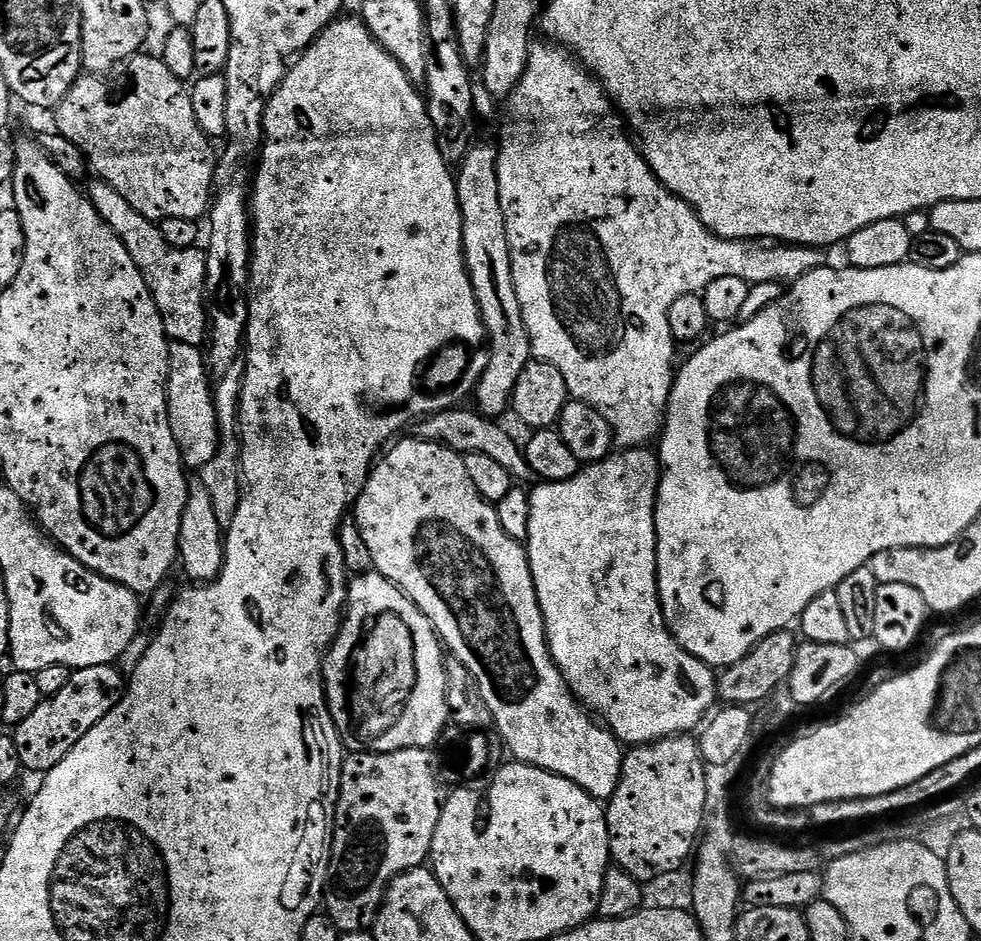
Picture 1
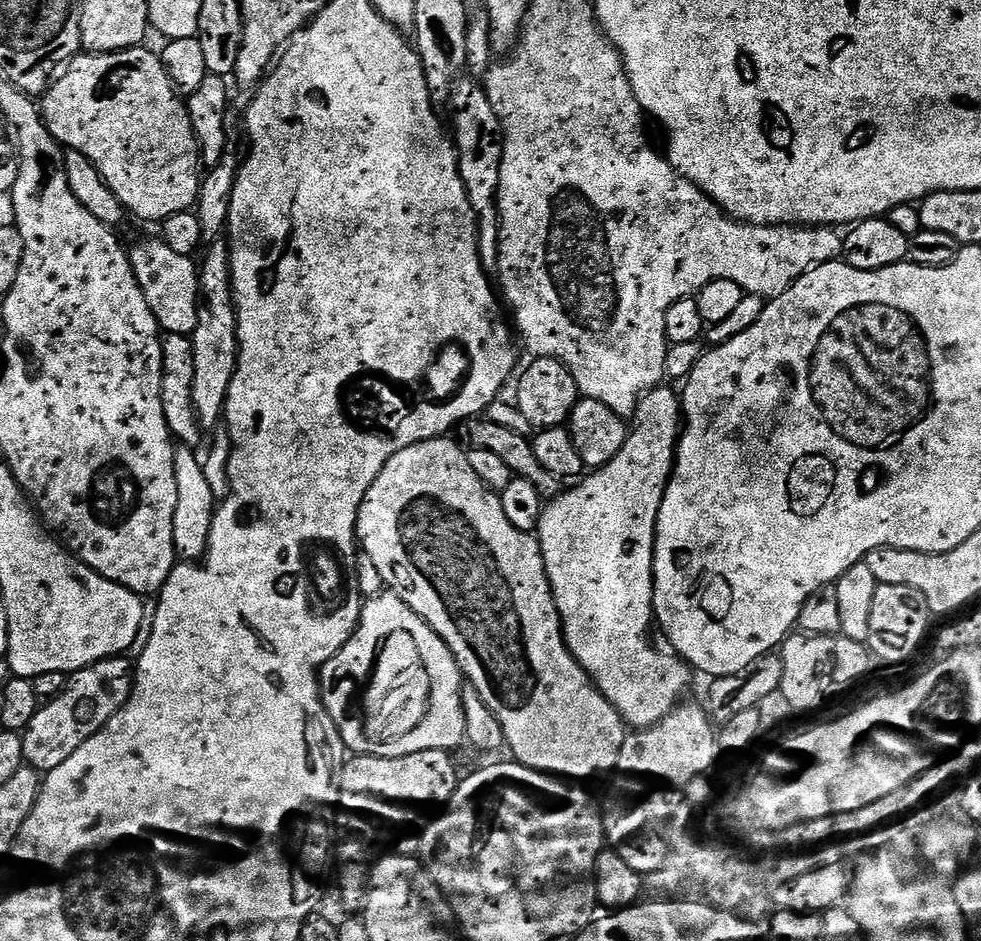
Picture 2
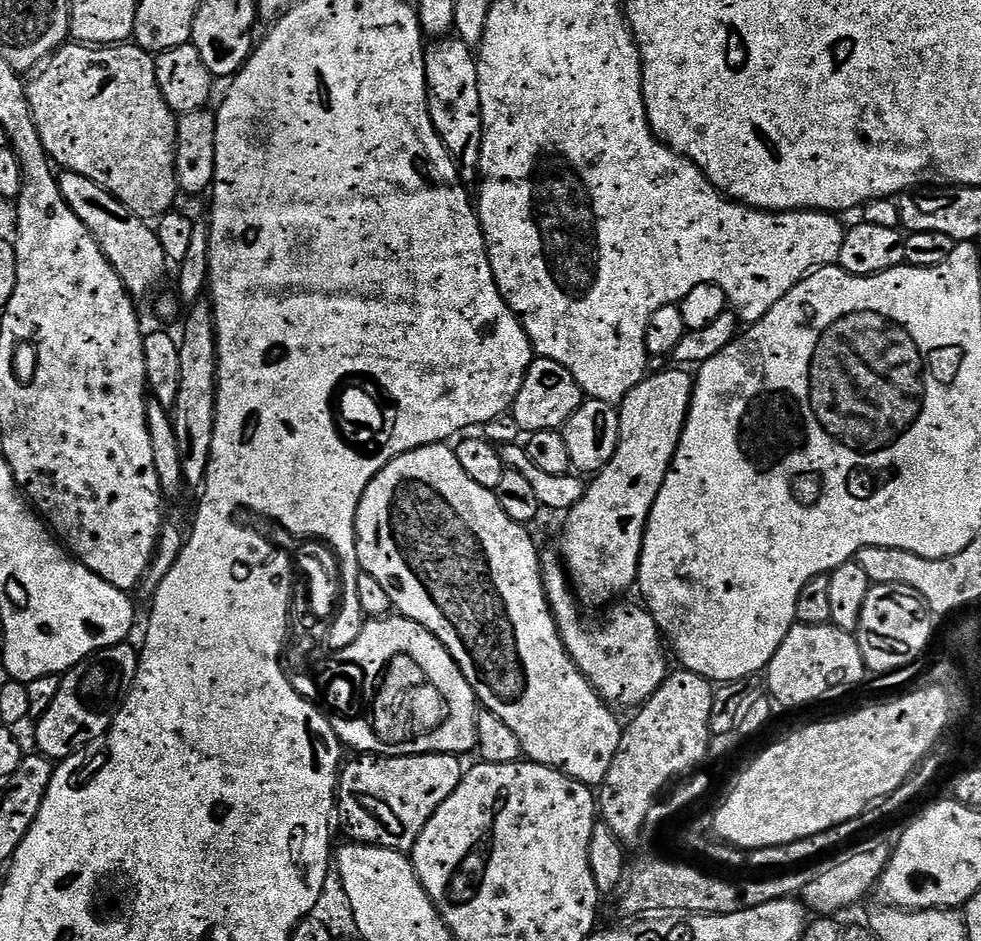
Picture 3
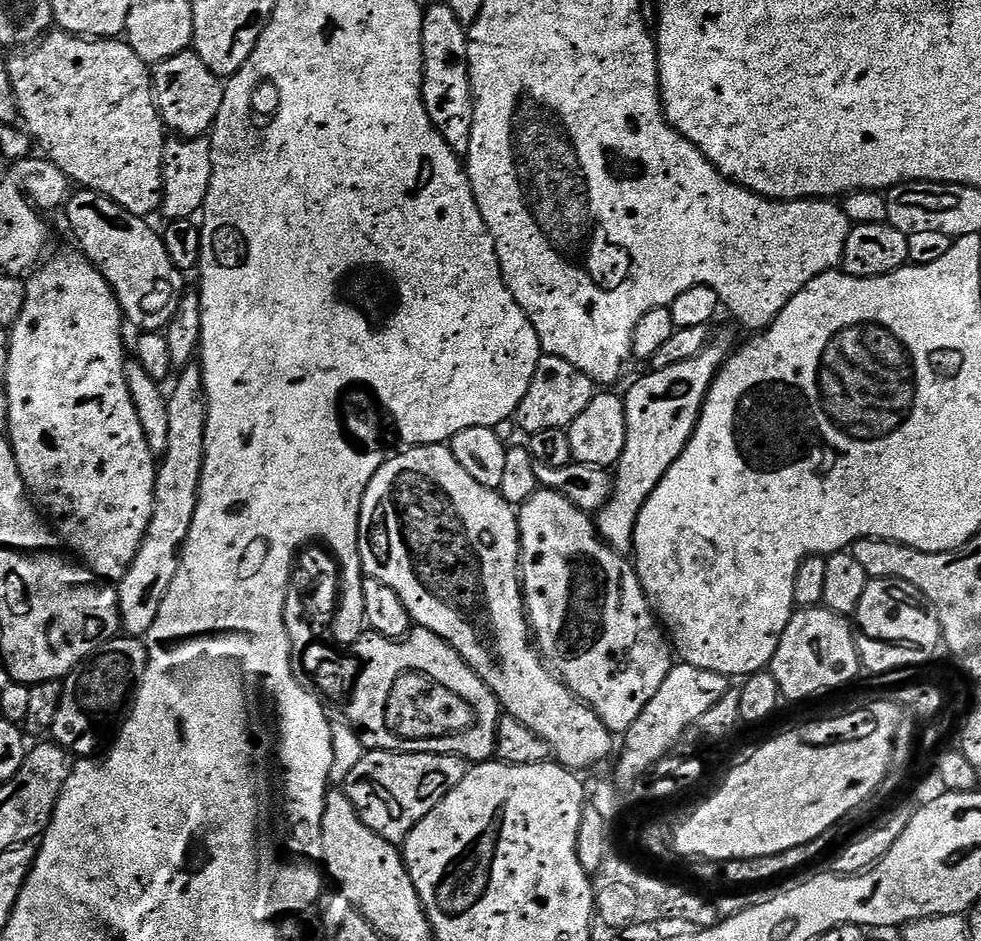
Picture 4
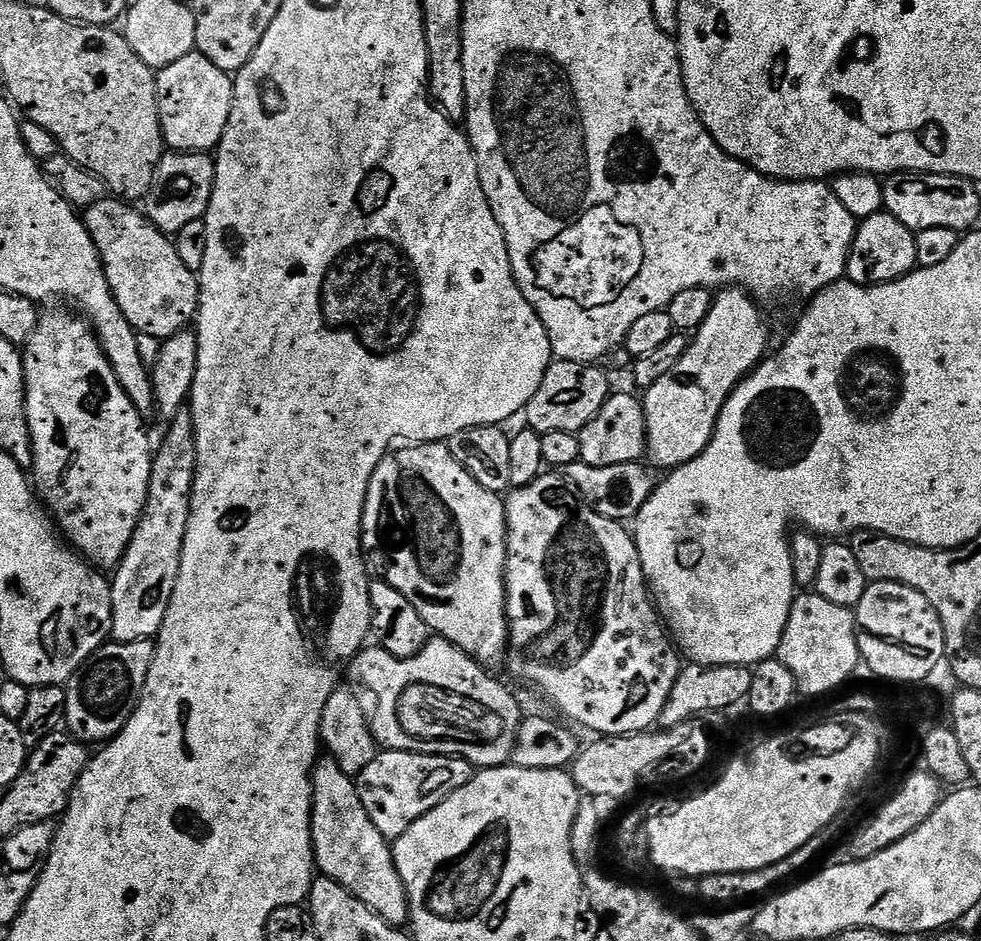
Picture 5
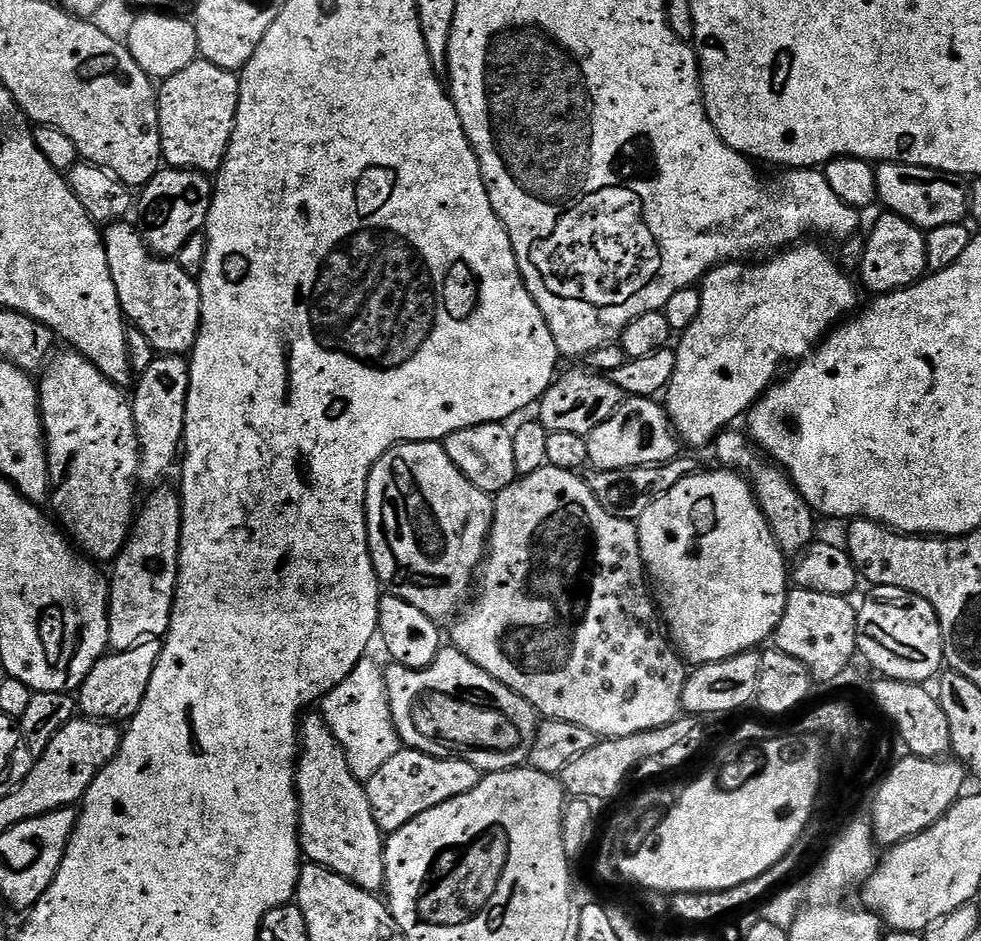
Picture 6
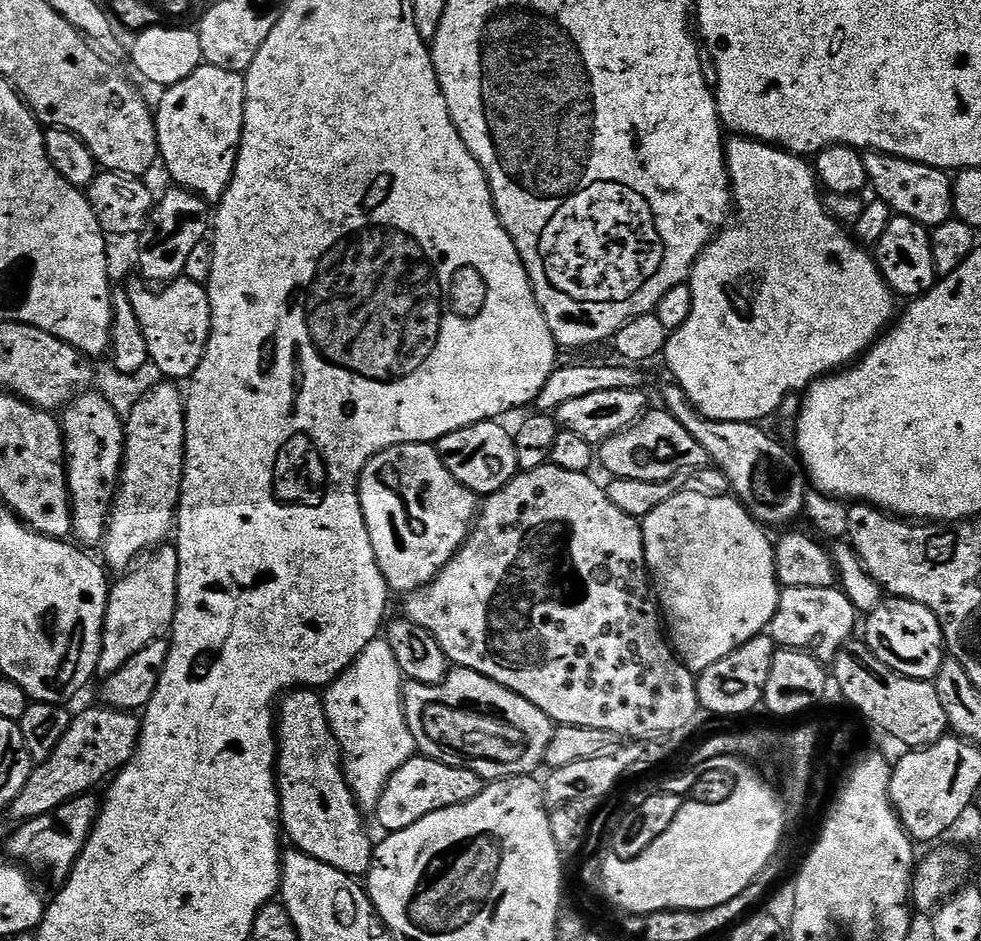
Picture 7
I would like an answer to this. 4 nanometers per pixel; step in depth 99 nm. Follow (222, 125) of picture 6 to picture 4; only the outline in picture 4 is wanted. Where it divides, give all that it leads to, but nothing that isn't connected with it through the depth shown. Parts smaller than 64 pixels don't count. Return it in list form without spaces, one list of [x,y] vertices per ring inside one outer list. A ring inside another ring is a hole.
[[[195,50],[179,52],[155,65],[150,76],[154,89],[156,108],[165,129],[172,128],[177,137],[200,138],[211,133],[212,125],[218,118],[218,110],[222,110],[224,84],[221,77],[216,76],[206,62]]]

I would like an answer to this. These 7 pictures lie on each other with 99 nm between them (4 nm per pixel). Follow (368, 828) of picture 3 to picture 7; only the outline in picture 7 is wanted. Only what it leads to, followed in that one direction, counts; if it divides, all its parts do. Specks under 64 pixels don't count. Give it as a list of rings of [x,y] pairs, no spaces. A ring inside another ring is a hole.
[[[417,754],[390,778],[382,790],[382,798],[376,804],[374,815],[385,833],[406,830],[406,826],[414,826],[414,822],[426,818],[426,814],[434,814],[443,808],[470,802],[470,798],[478,798],[485,786],[486,781],[474,774],[474,770],[450,766]]]

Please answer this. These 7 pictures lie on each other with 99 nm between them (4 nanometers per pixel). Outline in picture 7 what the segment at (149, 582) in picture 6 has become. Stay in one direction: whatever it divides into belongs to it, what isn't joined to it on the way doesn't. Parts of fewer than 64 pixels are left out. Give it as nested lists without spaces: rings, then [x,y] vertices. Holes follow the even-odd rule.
[[[165,542],[152,549],[133,567],[111,585],[108,605],[104,615],[104,637],[96,667],[96,676],[103,678],[114,674],[138,650],[150,642],[163,640],[171,633],[176,613],[178,590],[178,554],[171,543]]]

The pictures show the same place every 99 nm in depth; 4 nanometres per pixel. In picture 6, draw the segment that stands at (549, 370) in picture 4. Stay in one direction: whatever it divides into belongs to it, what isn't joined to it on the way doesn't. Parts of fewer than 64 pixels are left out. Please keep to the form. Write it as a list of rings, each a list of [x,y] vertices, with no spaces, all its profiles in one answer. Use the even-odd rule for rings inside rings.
[[[568,372],[557,375],[552,385],[544,391],[544,395],[538,401],[540,416],[538,423],[548,433],[563,430],[569,434],[588,436],[594,430],[594,426],[602,426],[614,410],[625,399],[625,395],[607,375],[599,376],[596,372]]]

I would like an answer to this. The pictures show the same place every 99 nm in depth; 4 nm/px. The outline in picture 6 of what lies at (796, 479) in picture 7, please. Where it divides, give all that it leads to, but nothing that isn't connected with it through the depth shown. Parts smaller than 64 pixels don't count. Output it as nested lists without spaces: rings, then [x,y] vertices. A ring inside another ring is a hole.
[[[725,430],[716,437],[714,449],[716,456],[721,460],[723,467],[728,470],[735,470],[743,474],[748,483],[752,486],[752,493],[760,504],[762,514],[774,534],[774,542],[779,546],[785,557],[796,558],[801,552],[817,539],[816,520],[817,513],[813,512],[810,505],[804,501],[804,496],[794,486],[787,472],[779,464],[771,459],[765,458],[760,449],[752,443],[751,439],[743,431]]]

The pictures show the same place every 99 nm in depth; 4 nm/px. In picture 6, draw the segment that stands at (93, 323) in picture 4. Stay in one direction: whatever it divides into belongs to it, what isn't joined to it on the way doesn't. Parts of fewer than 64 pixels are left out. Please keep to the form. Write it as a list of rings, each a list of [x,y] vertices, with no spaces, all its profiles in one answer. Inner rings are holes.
[[[64,350],[64,353],[60,357],[58,356],[47,365],[46,371],[43,373],[44,381],[41,379],[38,384],[40,417],[44,422],[44,437],[45,443],[48,445],[48,465],[52,482],[50,508],[56,511],[55,519],[58,521],[59,527],[93,561],[108,560],[108,562],[112,562],[124,549],[124,544],[128,541],[130,529],[134,523],[132,499],[136,496],[136,488],[138,489],[140,443],[136,433],[132,405],[129,397],[115,384],[110,383],[79,352]]]

